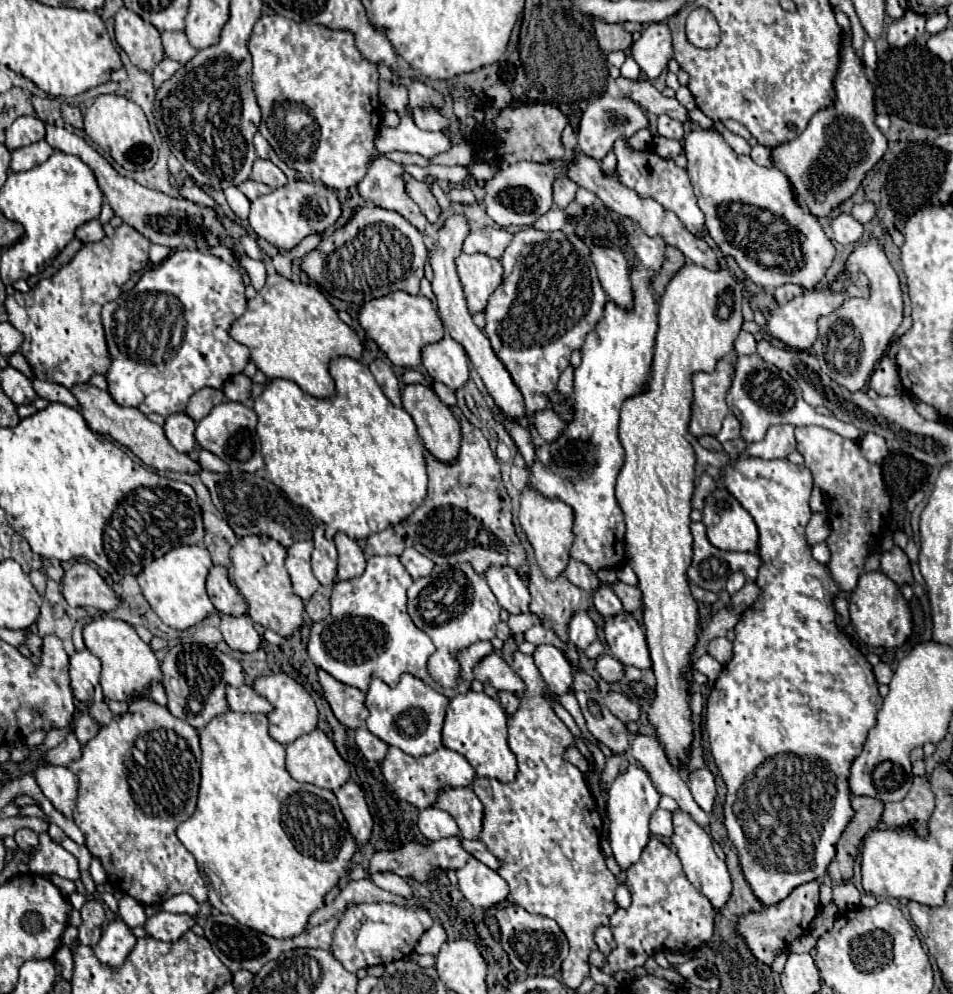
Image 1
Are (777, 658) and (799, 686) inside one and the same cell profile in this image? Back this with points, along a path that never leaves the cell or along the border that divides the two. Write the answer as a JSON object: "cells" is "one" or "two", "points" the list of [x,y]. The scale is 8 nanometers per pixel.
{"cells":"one","points":[[785,658]]}

